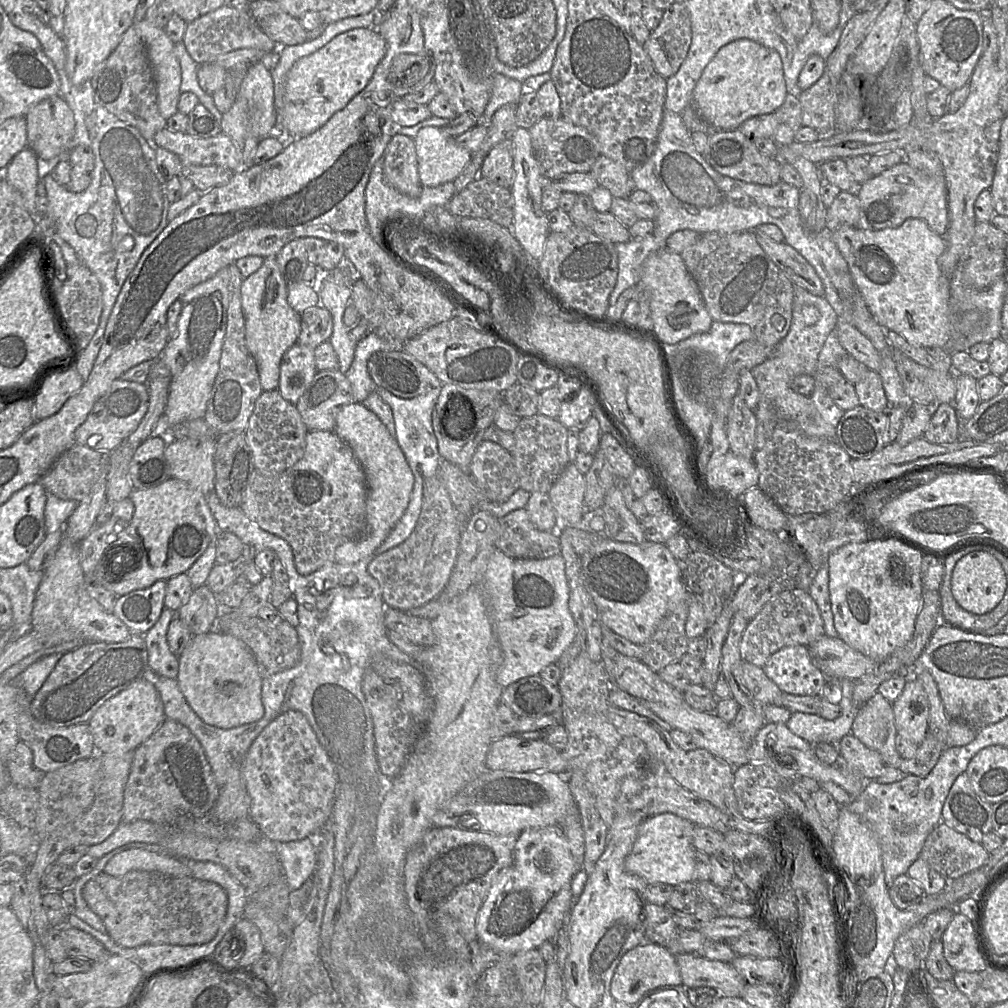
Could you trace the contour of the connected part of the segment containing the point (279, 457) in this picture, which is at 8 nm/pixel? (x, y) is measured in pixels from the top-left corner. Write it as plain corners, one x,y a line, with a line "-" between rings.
277,389
264,391
256,401
244,431
256,470
264,474
279,475
291,468
304,455
308,432
310,431
295,405
285,400

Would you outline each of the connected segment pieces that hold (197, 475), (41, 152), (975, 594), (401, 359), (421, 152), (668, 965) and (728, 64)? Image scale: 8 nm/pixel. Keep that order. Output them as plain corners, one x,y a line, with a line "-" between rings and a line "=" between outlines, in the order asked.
182,439
166,444
164,455
170,477
207,495
214,492
216,441
=
61,95
47,97
32,105
25,114
25,120
28,147
37,157
50,160
70,151
75,120
=
976,550
963,556
955,565
951,590
957,603
973,614
986,614
992,611
1003,599
1007,588
1007,578
998,559
991,553
=
402,349
374,353
368,361
368,371
378,388
385,388
403,399
412,399
433,390
441,392
443,385
431,370
=
424,127
413,139
423,187
436,187
453,181
472,160
472,151
459,145
441,127
=
649,943
638,945
622,956
611,979
610,992
614,1001
633,1006
657,988
680,984
682,984
682,979
675,955
665,947
=
749,39
721,47
697,81
691,104
699,115
719,130
737,130
747,119
771,114
785,101
787,90
777,52

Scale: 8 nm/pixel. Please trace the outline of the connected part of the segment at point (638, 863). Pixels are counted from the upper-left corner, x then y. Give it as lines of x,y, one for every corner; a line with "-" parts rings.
673,813
646,817
638,827
633,847
625,859
625,870
641,877
648,884
665,883
672,886
694,880
697,864
692,844
695,824

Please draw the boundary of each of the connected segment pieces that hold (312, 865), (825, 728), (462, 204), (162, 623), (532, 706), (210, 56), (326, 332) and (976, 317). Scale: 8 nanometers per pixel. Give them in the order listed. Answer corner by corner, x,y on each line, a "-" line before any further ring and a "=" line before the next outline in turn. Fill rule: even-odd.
311,836
298,841
276,842
275,852
291,890
311,879
317,865
317,847
=
843,679
842,686
839,717
834,720
827,720
817,714
793,712
785,723
787,728
810,744
818,742
837,744
842,737
851,733
858,712
852,697
854,681
=
482,177
456,193
447,207
456,216
487,218
504,227
511,227
513,223
514,199
511,189
=
164,607
158,621
144,634
149,668
172,679
177,678
179,658
170,651
166,636
168,626
176,615
177,611
=
538,674
503,687
501,703
518,717
536,718
559,712
562,696
558,684
552,685
=
249,4
240,7
222,5
216,10
189,22
184,33
183,43
190,56
199,64
212,62
216,56
234,50
253,48
269,52
276,50
278,46
259,27
=
321,304
310,307
300,314
301,331
298,343
315,349
329,341
333,332
333,319
330,312
=
909,218
896,228
876,231
842,225
831,235
848,264
858,292
874,319
885,330
900,334
916,346
944,348
951,340
968,341
967,337
978,333
984,327
983,317
978,310
971,309
964,313
953,312
950,281
943,276
938,265
938,258
945,251
947,243
943,236
932,231
924,220

